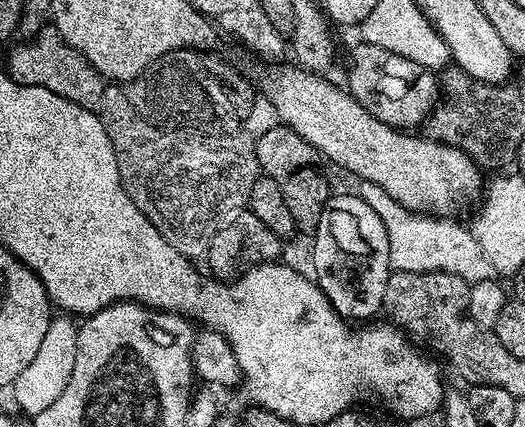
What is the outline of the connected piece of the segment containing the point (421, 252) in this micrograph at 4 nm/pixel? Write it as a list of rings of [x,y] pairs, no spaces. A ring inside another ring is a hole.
[[[369,181],[360,182],[356,193],[367,209],[378,213],[378,218],[385,225],[390,243],[390,260],[395,271],[444,271],[458,275],[469,284],[495,277],[493,265],[469,227],[467,229],[458,224],[450,216],[410,210]]]

